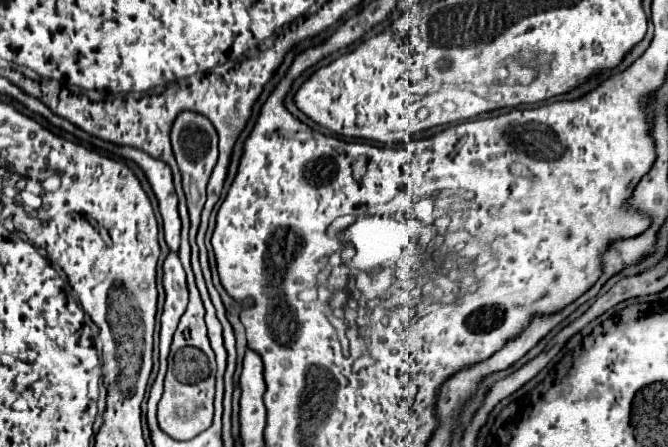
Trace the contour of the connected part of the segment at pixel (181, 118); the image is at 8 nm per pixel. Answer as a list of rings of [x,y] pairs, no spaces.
[[[180,112],[172,124],[172,150],[178,162],[178,168],[182,172],[182,186],[184,186],[184,194],[188,200],[188,212],[190,212],[190,242],[196,242],[196,230],[200,224],[200,212],[202,206],[206,202],[206,184],[208,178],[212,174],[212,168],[216,166],[216,158],[218,158],[218,134],[212,126],[212,122],[198,114],[198,112]]]

